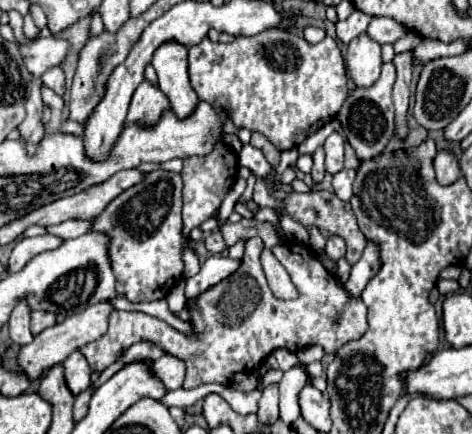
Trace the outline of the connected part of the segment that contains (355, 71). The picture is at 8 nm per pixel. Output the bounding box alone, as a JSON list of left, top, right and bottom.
[346,32,382,86]

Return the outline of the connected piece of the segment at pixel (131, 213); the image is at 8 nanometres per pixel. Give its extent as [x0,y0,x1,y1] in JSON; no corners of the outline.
[94,170,192,302]

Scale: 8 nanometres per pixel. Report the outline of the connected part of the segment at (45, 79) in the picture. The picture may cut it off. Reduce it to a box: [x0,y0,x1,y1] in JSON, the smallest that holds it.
[42,66,64,94]

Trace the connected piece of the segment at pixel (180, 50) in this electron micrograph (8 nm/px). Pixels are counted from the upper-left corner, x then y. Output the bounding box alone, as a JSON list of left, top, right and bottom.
[152,42,200,120]

